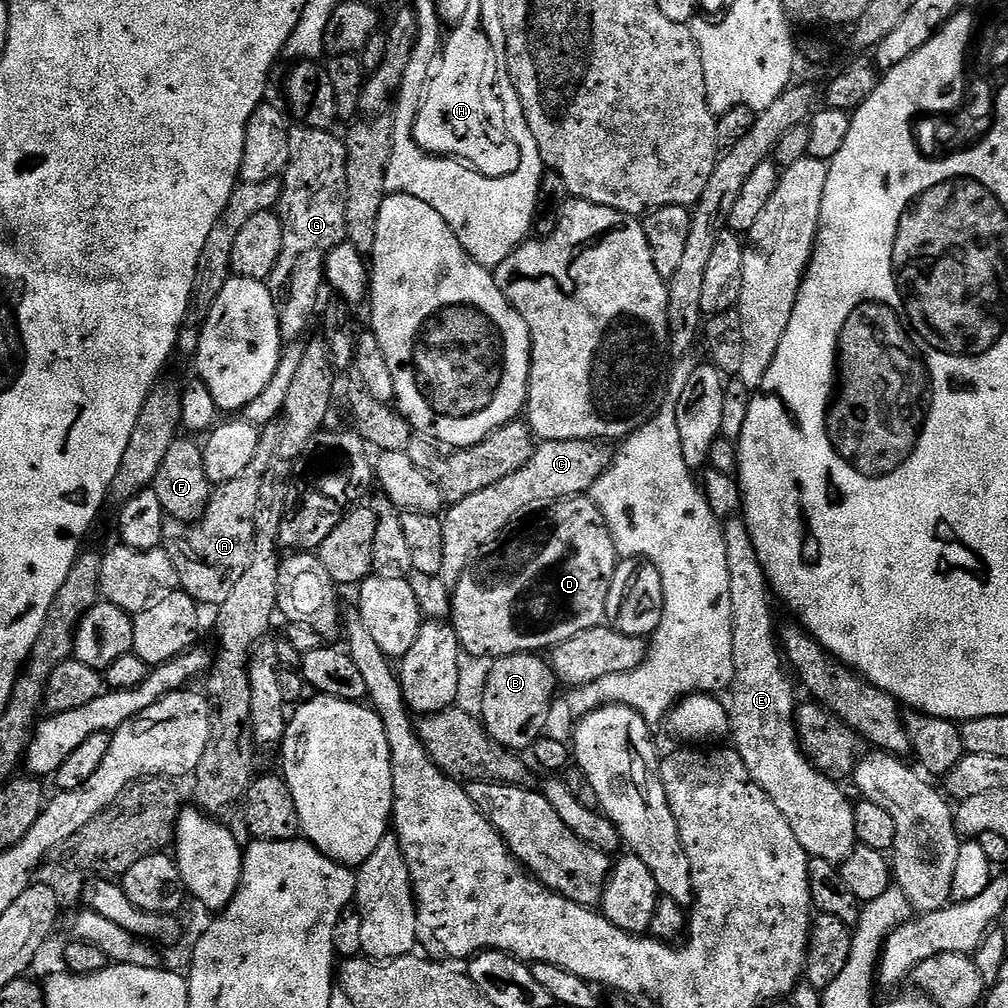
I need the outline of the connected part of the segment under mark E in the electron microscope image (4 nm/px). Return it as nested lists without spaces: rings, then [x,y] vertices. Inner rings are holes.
[[[740,518],[729,519],[727,523],[724,524],[724,537],[726,538],[726,570],[730,570],[730,614],[732,615],[732,633],[734,634],[734,678],[732,679],[730,689],[730,695],[732,695],[732,704],[730,700],[730,740],[733,740],[731,743],[734,745],[734,751],[742,758],[742,762],[746,762],[746,770],[750,770],[750,778],[754,778],[754,782],[758,782],[758,786],[762,786],[762,790],[766,790],[766,794],[774,802],[774,806],[778,806],[778,810],[782,810],[786,822],[790,822],[790,830],[794,830],[794,838],[798,838],[798,842],[802,842],[802,846],[807,850],[809,857],[817,860],[825,860],[826,862],[839,866],[843,864],[846,858],[850,858],[852,851],[858,847],[856,831],[854,830],[853,801],[848,801],[847,798],[844,797],[843,790],[840,789],[843,787],[841,787],[837,781],[823,776],[822,773],[808,761],[800,748],[800,740],[796,737],[796,706],[798,697],[796,697],[795,690],[792,689],[794,680],[790,675],[789,669],[786,667],[786,661],[778,643],[776,620],[772,617],[774,596],[769,589],[766,574],[762,570],[762,562],[758,562],[758,550],[754,550],[754,538],[750,538],[748,525]]]

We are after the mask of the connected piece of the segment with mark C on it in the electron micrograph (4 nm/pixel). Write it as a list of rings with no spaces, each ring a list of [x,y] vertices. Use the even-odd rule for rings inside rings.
[[[545,440],[537,443],[536,449],[532,451],[530,462],[526,462],[526,466],[502,478],[500,482],[495,482],[494,485],[487,486],[484,490],[453,503],[442,516],[442,570],[439,577],[447,585],[455,586],[472,561],[525,515],[524,508],[532,508],[535,504],[551,506],[557,500],[569,500],[572,496],[591,493],[598,478],[602,478],[602,474],[606,474],[606,470],[612,465],[614,452],[612,448],[611,450],[608,448],[611,447],[599,440]]]

